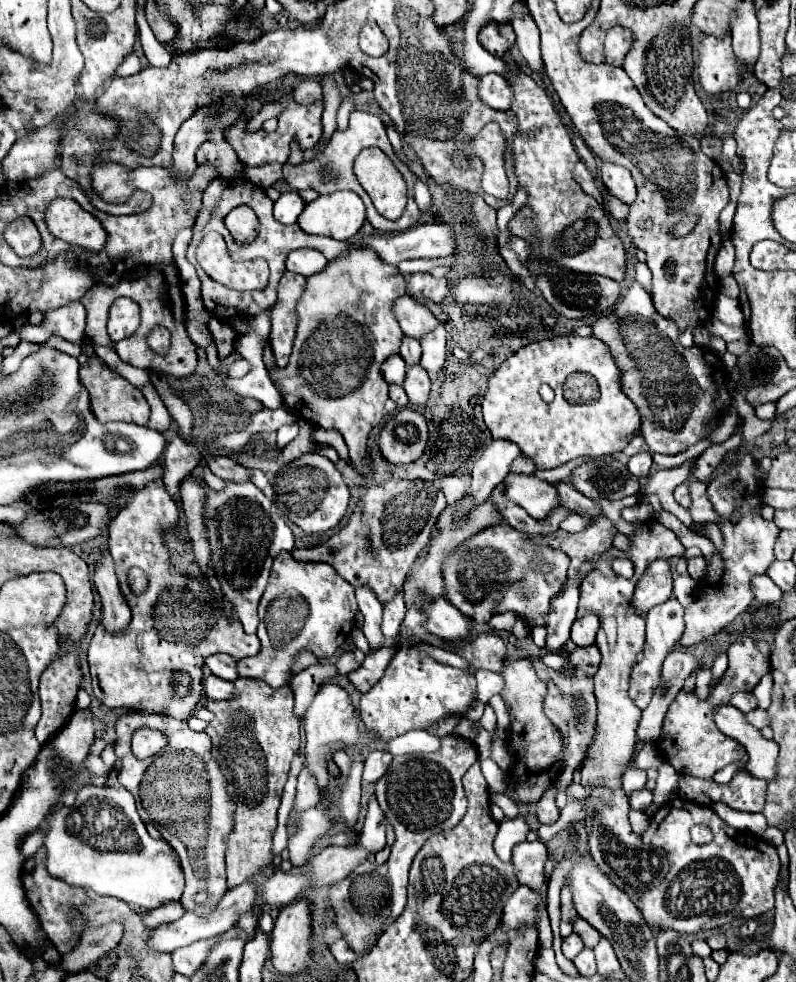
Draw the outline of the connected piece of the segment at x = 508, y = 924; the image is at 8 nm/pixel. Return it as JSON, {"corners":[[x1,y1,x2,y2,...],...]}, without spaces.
{"corners":[[520,886,508,898,508,902,504,906,504,916,502,916,504,930,510,930,510,928,518,930,520,924,528,924,528,922,532,922,536,926,534,908,536,908,536,894,532,894,530,888]]}

